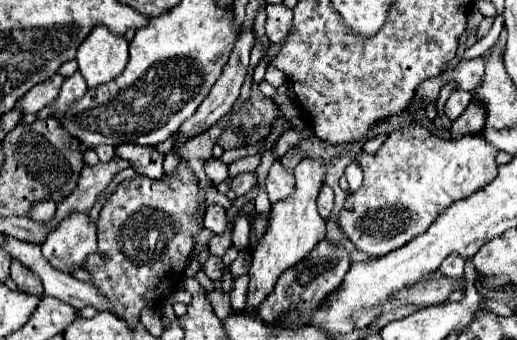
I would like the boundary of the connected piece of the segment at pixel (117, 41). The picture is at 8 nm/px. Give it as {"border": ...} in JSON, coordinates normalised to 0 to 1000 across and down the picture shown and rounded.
{"border":[[[188,71],[149,147],[149,182],[168,253],[191,253],[219,235],[246,194],[250,124],[242,106],[219,100],[199,71]]]}

